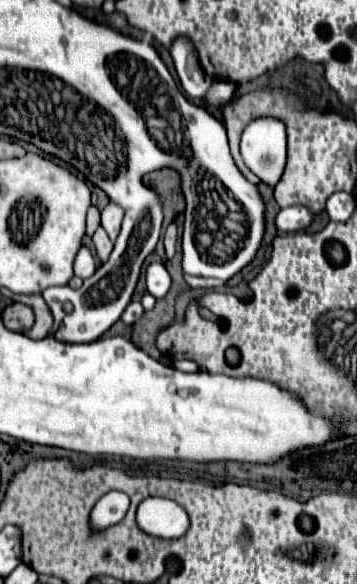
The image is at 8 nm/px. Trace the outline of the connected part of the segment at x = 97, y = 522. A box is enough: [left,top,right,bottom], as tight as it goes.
[90,491,130,531]

